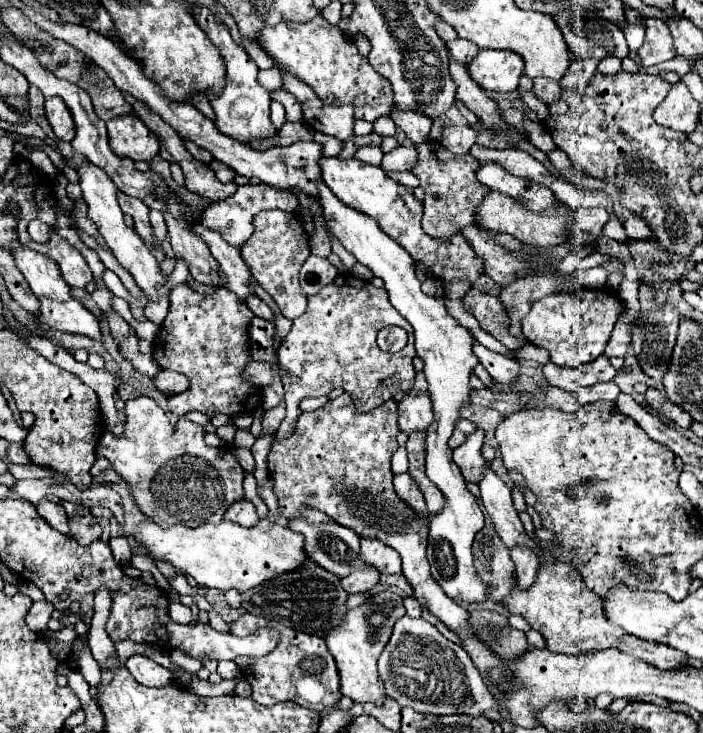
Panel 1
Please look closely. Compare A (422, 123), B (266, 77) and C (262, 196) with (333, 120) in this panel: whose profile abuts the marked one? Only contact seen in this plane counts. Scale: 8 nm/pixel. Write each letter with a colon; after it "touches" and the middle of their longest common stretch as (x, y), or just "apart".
A: apart
B: touches (281, 76)
C: apart

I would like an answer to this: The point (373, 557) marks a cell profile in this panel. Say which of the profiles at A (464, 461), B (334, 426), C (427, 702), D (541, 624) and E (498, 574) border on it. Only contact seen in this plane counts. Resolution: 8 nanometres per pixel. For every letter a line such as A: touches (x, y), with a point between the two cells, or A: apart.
A: apart
B: touches (389, 546)
C: apart
D: apart
E: apart

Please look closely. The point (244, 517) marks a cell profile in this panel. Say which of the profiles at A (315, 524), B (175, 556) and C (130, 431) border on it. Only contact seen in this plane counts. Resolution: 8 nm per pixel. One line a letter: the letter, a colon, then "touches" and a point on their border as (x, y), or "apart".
A: apart
B: touches (241, 524)
C: touches (231, 505)

